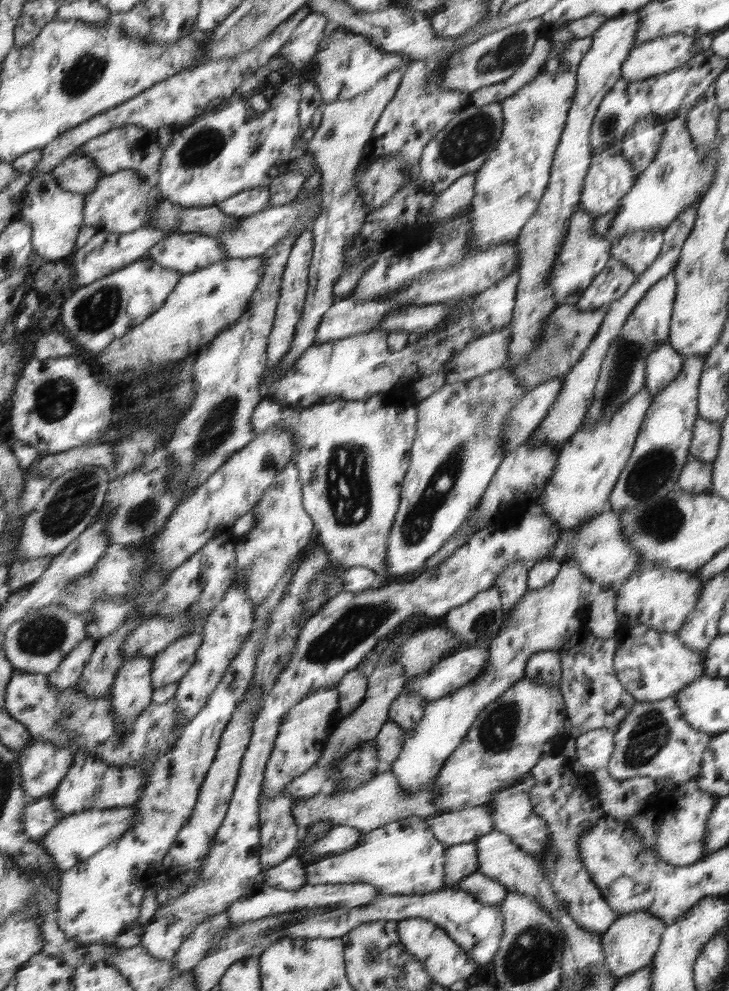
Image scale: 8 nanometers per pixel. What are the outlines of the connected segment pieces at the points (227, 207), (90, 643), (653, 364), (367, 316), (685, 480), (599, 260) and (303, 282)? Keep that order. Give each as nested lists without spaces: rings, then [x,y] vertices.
[[[256,187],[228,197],[226,201],[219,202],[216,206],[228,216],[244,218],[270,208],[270,198],[269,187]]]
[[[89,635],[78,648],[74,649],[73,653],[68,655],[67,660],[60,665],[60,668],[50,675],[51,686],[59,686],[59,690],[75,686],[83,677],[89,660],[94,654],[96,644],[98,644],[98,640]]]
[[[670,339],[657,342],[657,347],[647,356],[645,387],[654,397],[674,381],[683,368],[684,358],[671,346]]]
[[[344,297],[336,300],[332,306],[324,313],[322,322],[318,325],[315,334],[315,344],[322,344],[328,341],[337,341],[341,338],[351,337],[353,334],[368,333],[376,330],[381,322],[381,318],[385,318],[393,310],[397,310],[398,307],[406,307],[410,304],[404,304],[404,306],[397,306],[396,303],[390,301],[375,301],[358,302],[355,299]]]
[[[691,457],[680,473],[678,487],[692,495],[709,492],[712,487],[713,465]]]
[[[579,206],[571,219],[567,237],[564,239],[563,250],[560,251],[558,260],[553,266],[552,274],[548,277],[554,298],[560,305],[574,305],[583,296],[591,282],[604,270],[608,262],[608,250],[610,242],[602,234],[596,232],[598,216],[591,211],[584,210]]]
[[[304,231],[294,242],[294,248],[287,260],[287,268],[284,269],[282,289],[280,290],[277,316],[274,322],[274,328],[270,334],[270,344],[267,346],[268,369],[273,369],[277,362],[280,362],[282,356],[289,349],[295,326],[300,320],[307,290],[310,285],[310,266],[311,258],[314,256],[313,234],[311,231]]]

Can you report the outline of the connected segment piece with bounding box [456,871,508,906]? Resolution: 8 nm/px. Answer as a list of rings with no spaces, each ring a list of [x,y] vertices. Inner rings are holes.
[[[478,871],[469,874],[456,884],[457,888],[472,894],[480,902],[496,906],[502,905],[502,900],[508,892],[508,888],[501,885],[496,879]]]

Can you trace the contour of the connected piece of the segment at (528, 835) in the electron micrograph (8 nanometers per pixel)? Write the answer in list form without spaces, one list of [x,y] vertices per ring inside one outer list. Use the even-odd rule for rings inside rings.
[[[528,772],[523,777],[517,778],[511,786],[503,786],[493,799],[486,804],[493,810],[494,830],[511,835],[513,843],[516,843],[524,851],[533,856],[539,856],[543,850],[547,850],[547,844],[551,836],[547,822],[541,815],[537,815],[534,812],[534,806],[531,802],[530,790],[536,784],[534,775]]]

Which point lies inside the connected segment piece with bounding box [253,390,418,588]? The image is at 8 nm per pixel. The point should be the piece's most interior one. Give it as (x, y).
(352, 456)

